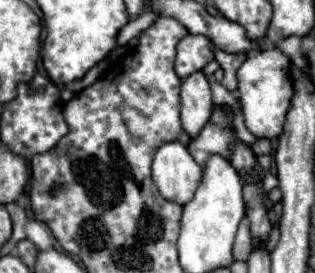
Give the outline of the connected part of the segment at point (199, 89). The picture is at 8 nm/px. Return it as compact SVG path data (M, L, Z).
M192 74L190 78L184 78L180 88L180 100L182 100L182 112L180 112L182 130L190 138L196 138L204 128L204 124L210 120L210 114L214 110L212 92L206 76Z

